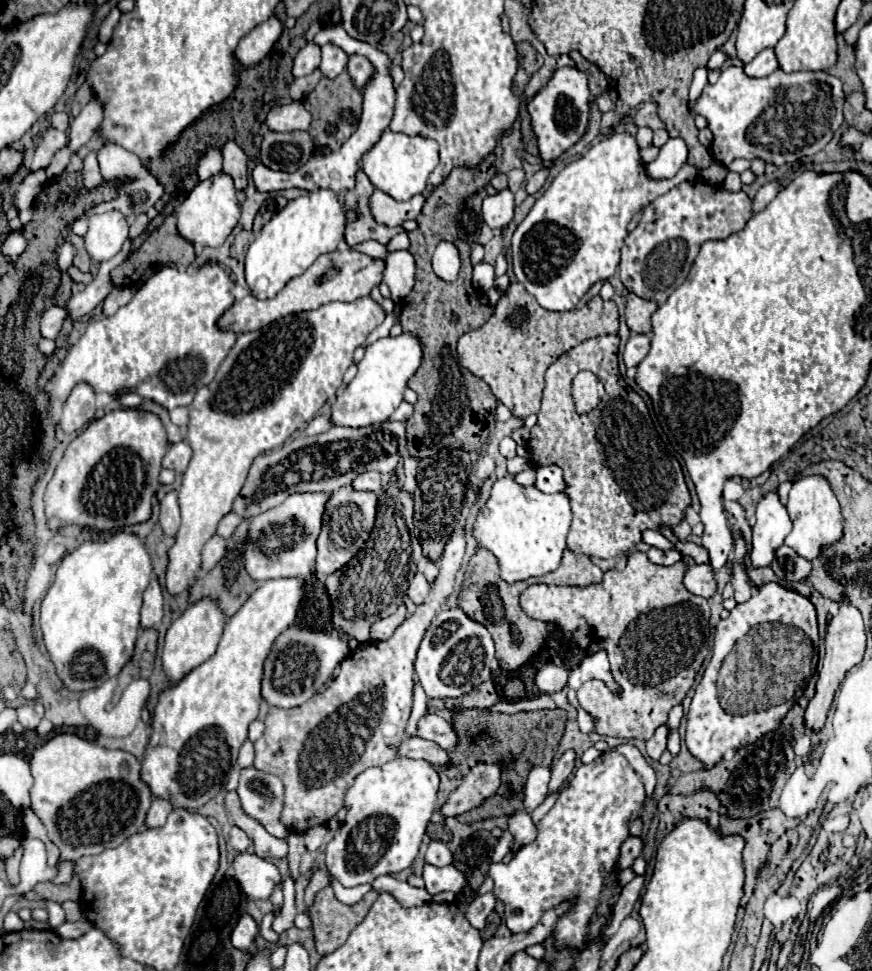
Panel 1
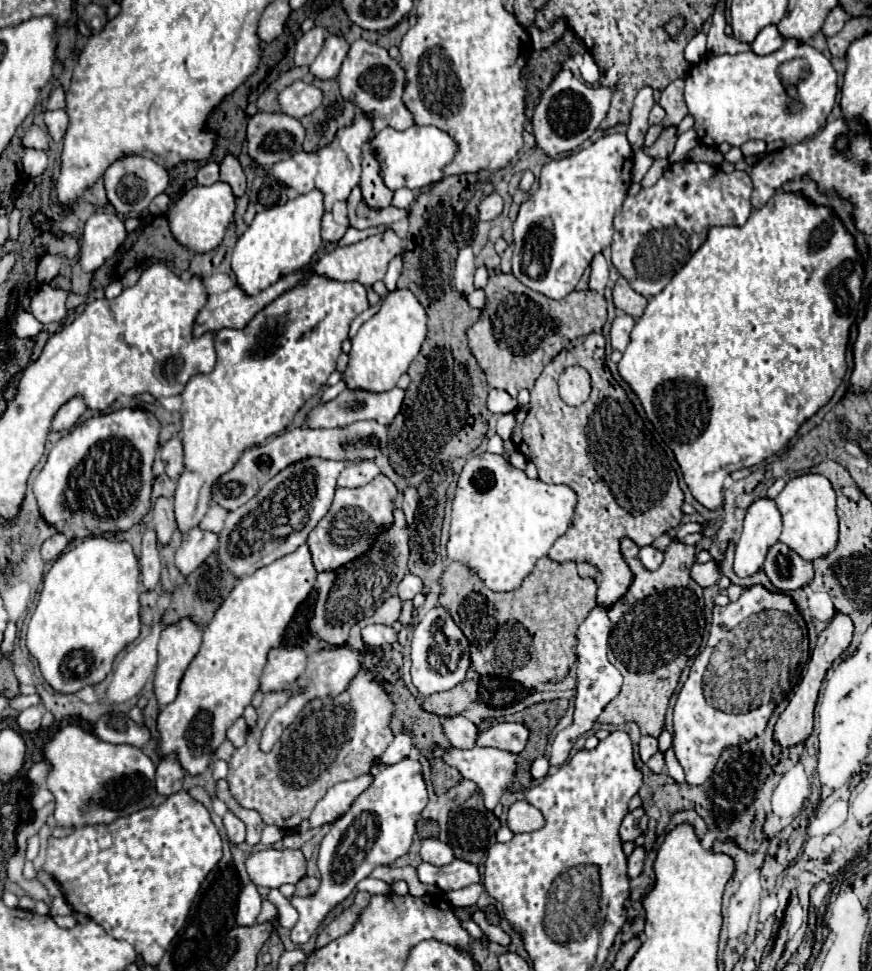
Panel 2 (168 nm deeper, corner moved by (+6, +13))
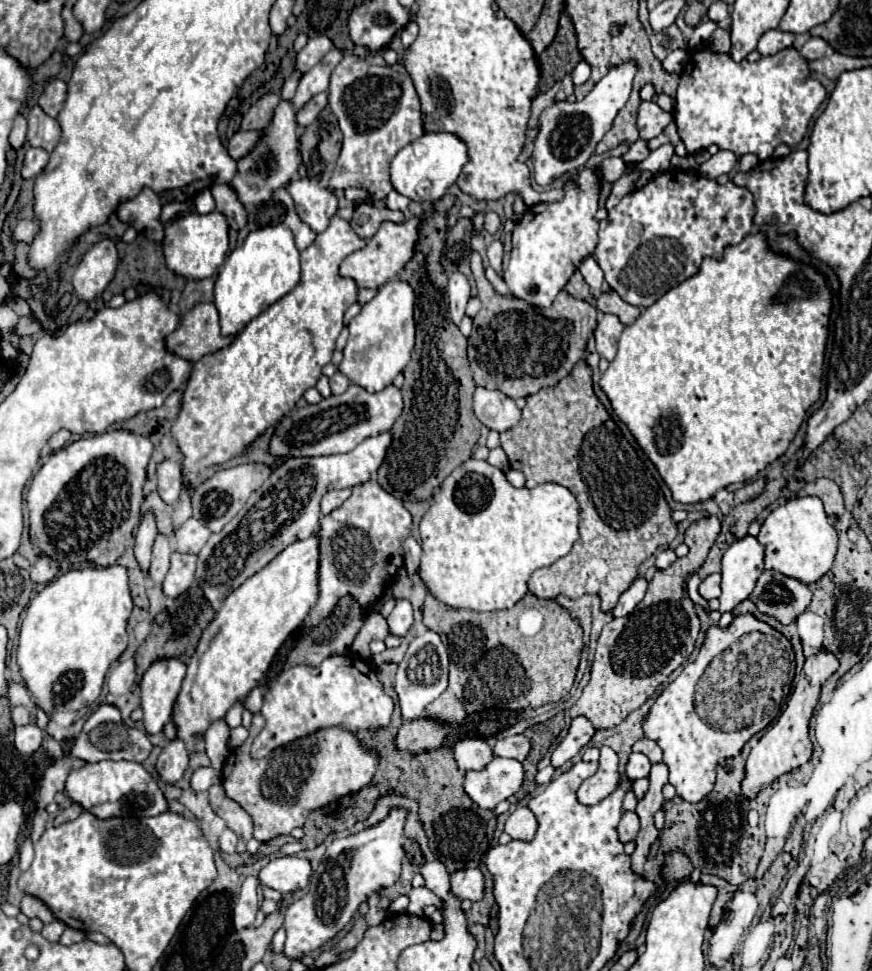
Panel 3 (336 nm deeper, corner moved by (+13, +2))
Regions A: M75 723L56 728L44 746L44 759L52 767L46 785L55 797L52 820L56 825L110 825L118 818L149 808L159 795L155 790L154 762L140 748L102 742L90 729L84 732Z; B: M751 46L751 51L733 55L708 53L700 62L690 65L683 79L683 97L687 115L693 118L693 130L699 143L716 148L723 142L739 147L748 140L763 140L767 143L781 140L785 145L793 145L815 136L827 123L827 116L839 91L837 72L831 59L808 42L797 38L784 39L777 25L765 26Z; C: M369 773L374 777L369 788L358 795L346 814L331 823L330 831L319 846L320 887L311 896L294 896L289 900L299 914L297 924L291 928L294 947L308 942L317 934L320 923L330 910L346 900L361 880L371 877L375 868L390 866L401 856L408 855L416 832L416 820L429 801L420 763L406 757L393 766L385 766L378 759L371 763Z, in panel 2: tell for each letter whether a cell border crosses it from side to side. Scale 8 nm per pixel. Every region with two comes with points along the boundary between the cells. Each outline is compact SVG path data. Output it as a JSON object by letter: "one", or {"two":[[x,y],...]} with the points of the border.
{"A":"one","B":{"two":[[785,39],[781,46],[770,53],[758,54],[751,51]]},"C":"one"}

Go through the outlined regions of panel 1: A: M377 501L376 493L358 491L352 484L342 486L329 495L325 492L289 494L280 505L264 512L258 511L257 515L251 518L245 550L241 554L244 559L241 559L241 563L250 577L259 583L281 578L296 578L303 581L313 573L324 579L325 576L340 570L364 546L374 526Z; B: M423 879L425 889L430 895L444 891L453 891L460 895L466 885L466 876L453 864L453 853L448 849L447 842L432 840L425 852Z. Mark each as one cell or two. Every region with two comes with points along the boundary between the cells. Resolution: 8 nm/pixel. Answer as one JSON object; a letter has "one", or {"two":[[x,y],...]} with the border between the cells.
{"A":{"two":[[328,495],[323,506],[320,529],[315,541],[314,572]]},"B":{"two":[[426,863],[429,862],[435,866],[452,864]]}}

